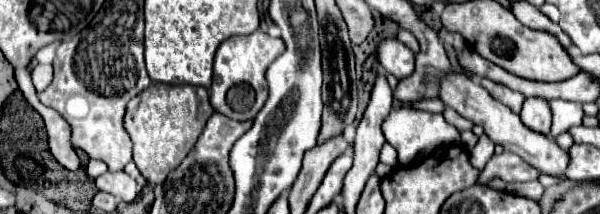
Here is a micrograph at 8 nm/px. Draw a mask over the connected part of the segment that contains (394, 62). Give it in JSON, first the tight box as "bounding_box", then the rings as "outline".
{"bounding_box":[377,39,415,79],"outline":[[[397,39],[381,41],[377,55],[385,71],[395,75],[397,79],[405,79],[415,69],[415,53]]]}

